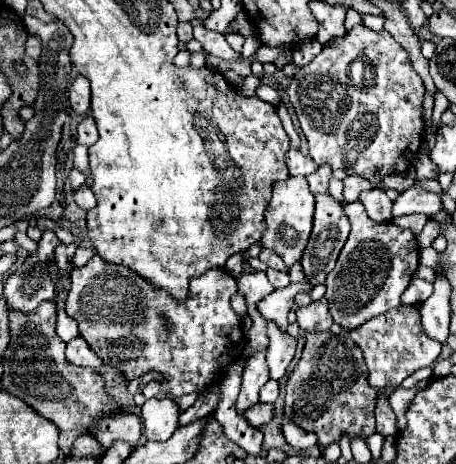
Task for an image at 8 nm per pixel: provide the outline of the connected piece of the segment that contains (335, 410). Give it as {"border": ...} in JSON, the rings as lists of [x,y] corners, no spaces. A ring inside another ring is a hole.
{"border":[[[305,332],[305,348],[303,348],[303,354],[301,354],[301,360],[297,362],[297,366],[293,368],[291,376],[287,378],[287,386],[285,386],[285,408],[283,408],[285,416],[291,418],[291,422],[295,422],[297,426],[309,430],[309,432],[315,432],[317,438],[319,438],[319,446],[329,446],[331,442],[339,442],[341,434],[347,432],[351,438],[353,436],[369,436],[375,432],[375,394],[373,394],[373,388],[369,386],[367,382],[367,366],[363,362],[363,354],[359,350],[359,346],[347,336],[347,334],[339,334],[335,336],[333,332]]]}

